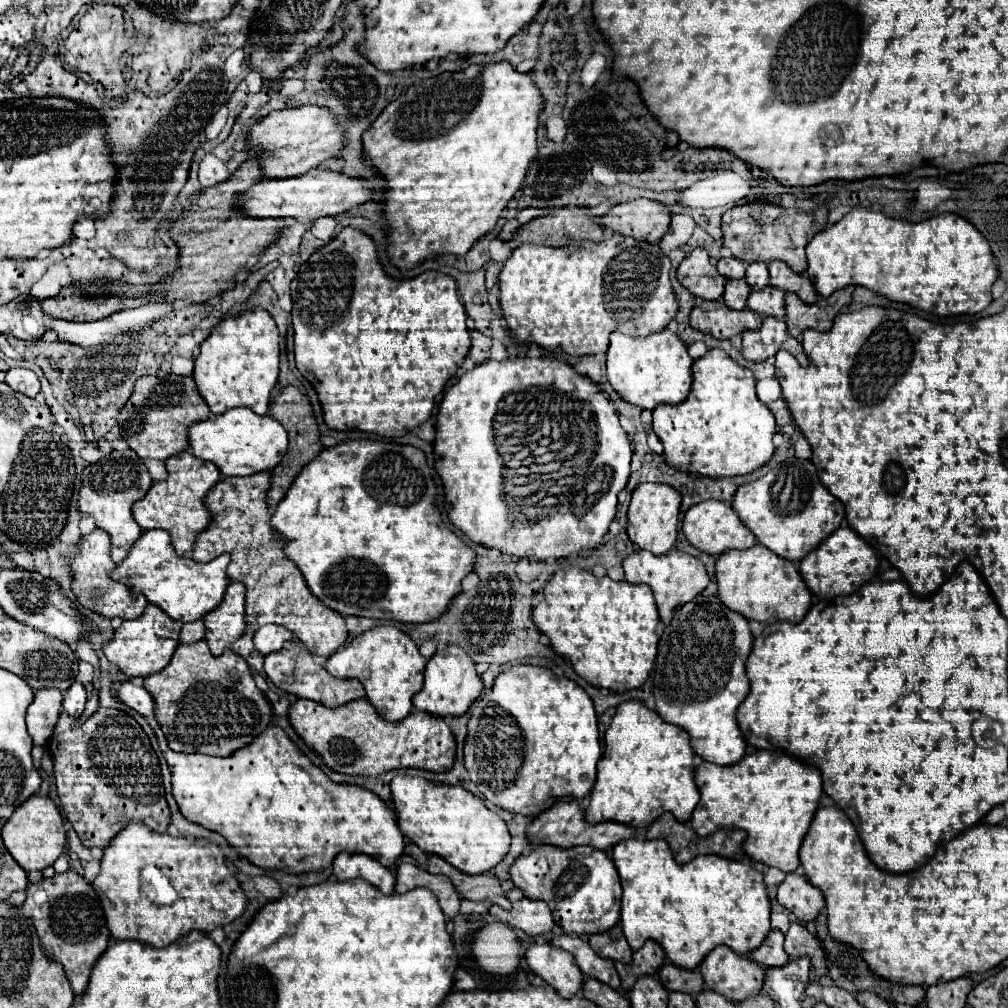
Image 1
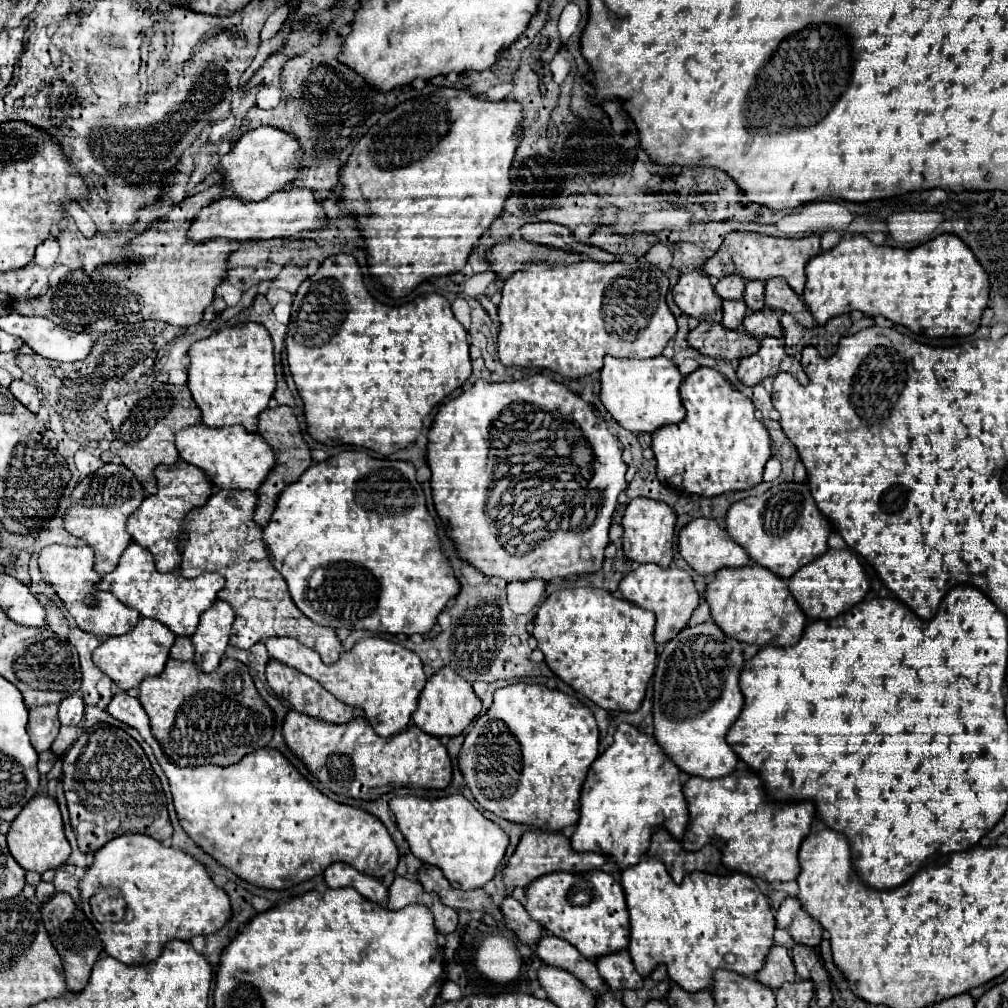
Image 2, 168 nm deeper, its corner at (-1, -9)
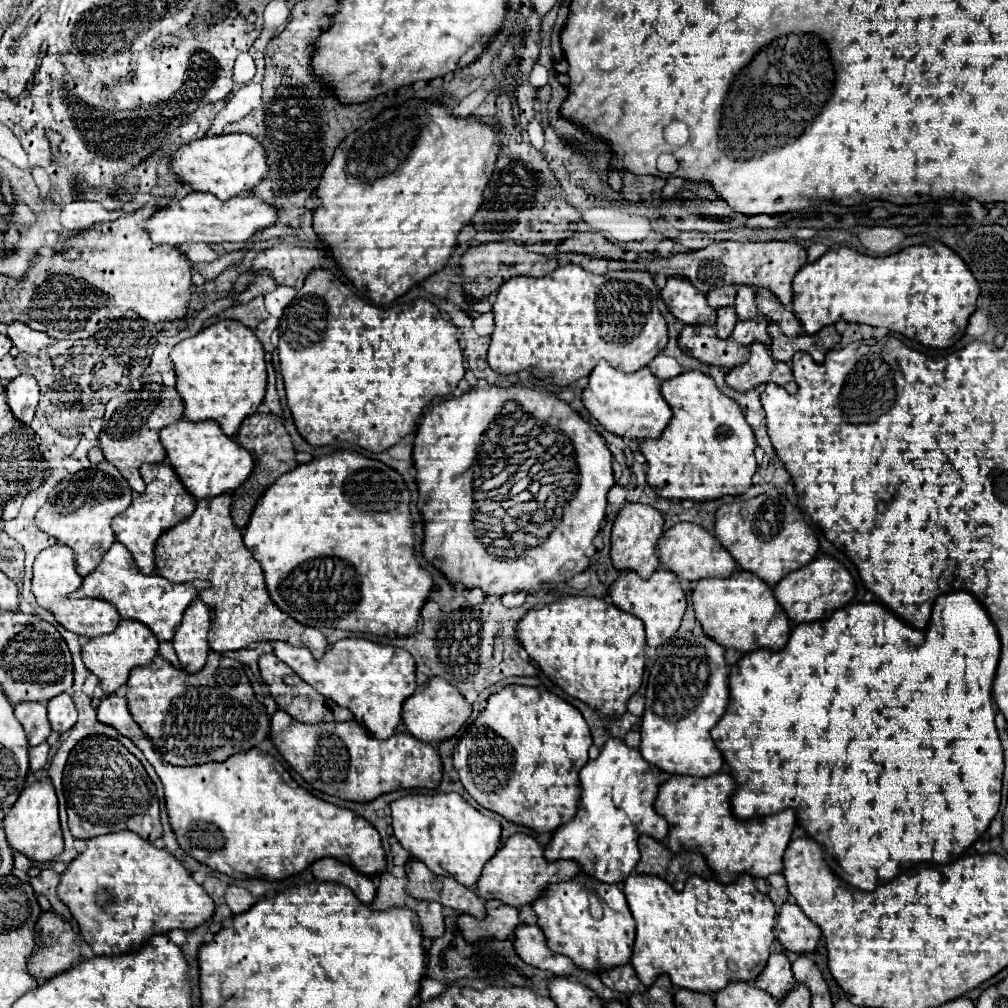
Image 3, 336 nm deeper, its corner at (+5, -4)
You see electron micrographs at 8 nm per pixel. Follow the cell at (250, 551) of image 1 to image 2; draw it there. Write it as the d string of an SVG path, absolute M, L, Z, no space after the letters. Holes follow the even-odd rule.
M220 489L210 495L202 507L192 509L186 517L186 533L180 541L180 573L192 579L204 571L216 571L226 579L226 585L218 597L228 601L236 611L230 645L248 649L266 637L292 637L308 649L318 651L324 663L336 663L342 651L342 643L334 629L314 623L292 603L284 577L280 577L270 561L262 539L262 527L254 521L256 503L256 491Z

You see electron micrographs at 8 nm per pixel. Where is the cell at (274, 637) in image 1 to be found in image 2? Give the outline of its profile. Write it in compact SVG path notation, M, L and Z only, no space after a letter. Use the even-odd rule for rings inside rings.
M270 637L264 641L272 659L286 663L310 677L314 677L324 689L328 689L336 699L362 707L366 719L382 737L396 735L410 725L412 711L418 707L418 697L424 689L426 675L422 671L420 657L392 641L382 637L360 639L350 651L344 651L340 659L332 665L324 665L320 655L312 649L306 649L296 639L288 637Z

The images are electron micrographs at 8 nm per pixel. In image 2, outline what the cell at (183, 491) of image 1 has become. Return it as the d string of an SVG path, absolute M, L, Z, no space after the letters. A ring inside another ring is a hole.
M182 459L174 465L156 467L154 475L156 475L156 483L158 483L158 493L150 495L142 501L142 505L128 517L126 529L136 543L140 543L152 551L156 567L166 573L166 571L180 569L182 553L176 543L180 541L184 519L194 507L200 507L206 501L206 497L210 497L214 493L214 485L202 469L190 465Z

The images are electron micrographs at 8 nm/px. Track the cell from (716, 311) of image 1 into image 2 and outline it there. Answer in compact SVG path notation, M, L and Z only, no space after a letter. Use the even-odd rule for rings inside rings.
M700 321L698 327L688 333L688 343L702 355L730 361L756 353L760 339L742 329L732 331L722 323Z

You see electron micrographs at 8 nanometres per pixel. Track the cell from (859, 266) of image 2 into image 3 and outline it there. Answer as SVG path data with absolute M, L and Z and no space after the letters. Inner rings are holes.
M944 244L910 246L906 250L900 250L898 254L890 254L888 258L870 258L850 248L840 248L836 252L826 252L814 264L806 264L794 276L792 286L792 312L798 316L806 334L816 334L824 326L844 320L854 324L884 326L890 332L898 332L928 348L950 348L964 336L968 318L974 314L976 300L980 294L978 282L964 266L962 258L958 258L956 252L950 252L950 248L946 248Z

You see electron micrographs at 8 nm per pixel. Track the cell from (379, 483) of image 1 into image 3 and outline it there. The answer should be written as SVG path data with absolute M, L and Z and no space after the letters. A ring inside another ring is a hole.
M338 450L296 466L266 488L246 526L244 546L260 562L272 602L296 622L374 636L388 632L410 636L416 632L420 608L432 590L432 576L418 566L414 556L408 502L410 492L396 470L358 452Z

